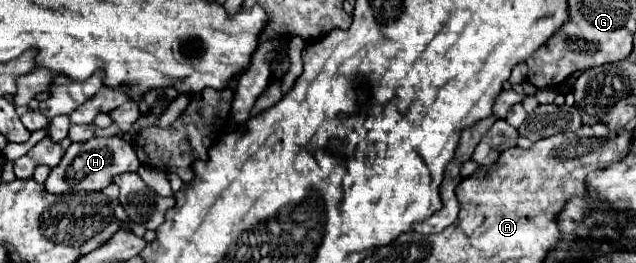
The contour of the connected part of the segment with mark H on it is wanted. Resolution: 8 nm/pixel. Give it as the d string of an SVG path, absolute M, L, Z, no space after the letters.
M92 137L84 143L72 143L66 149L62 161L50 171L44 187L46 191L56 195L68 191L102 191L118 173L138 171L138 167L140 161L136 157L136 151L124 137Z

